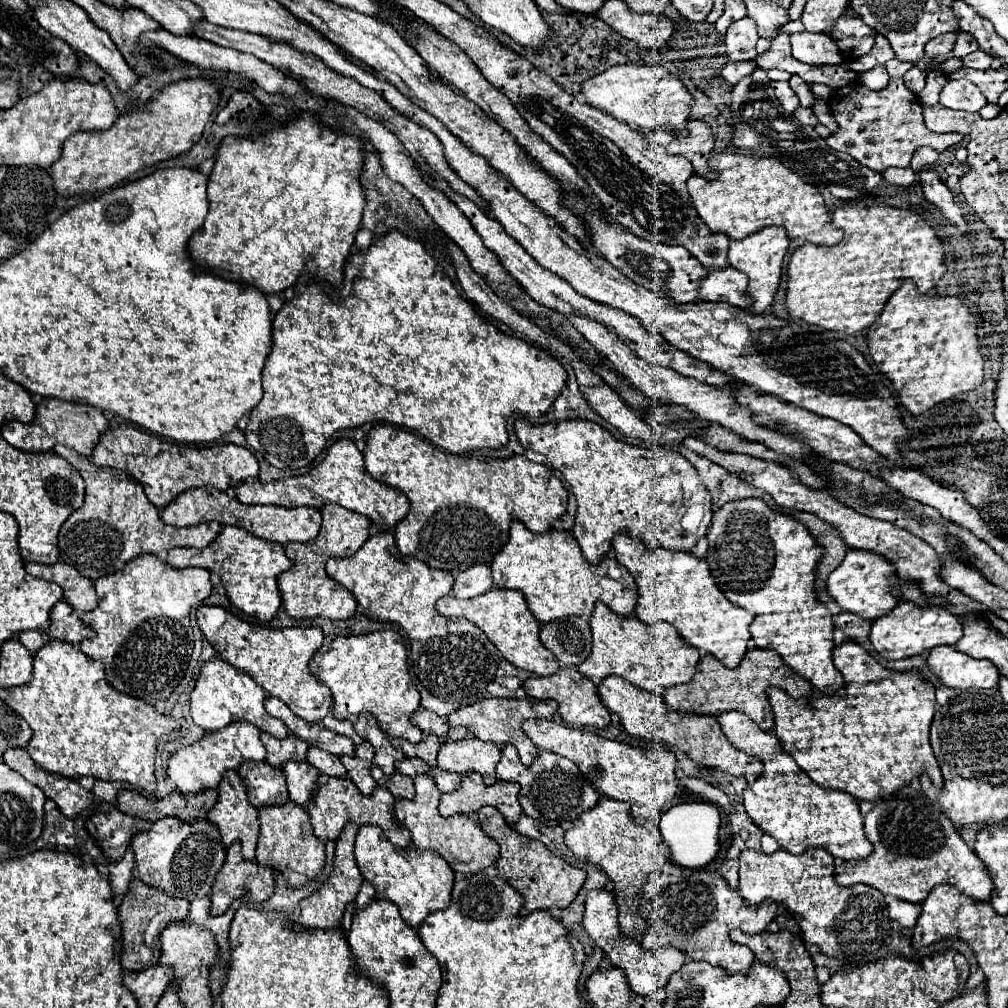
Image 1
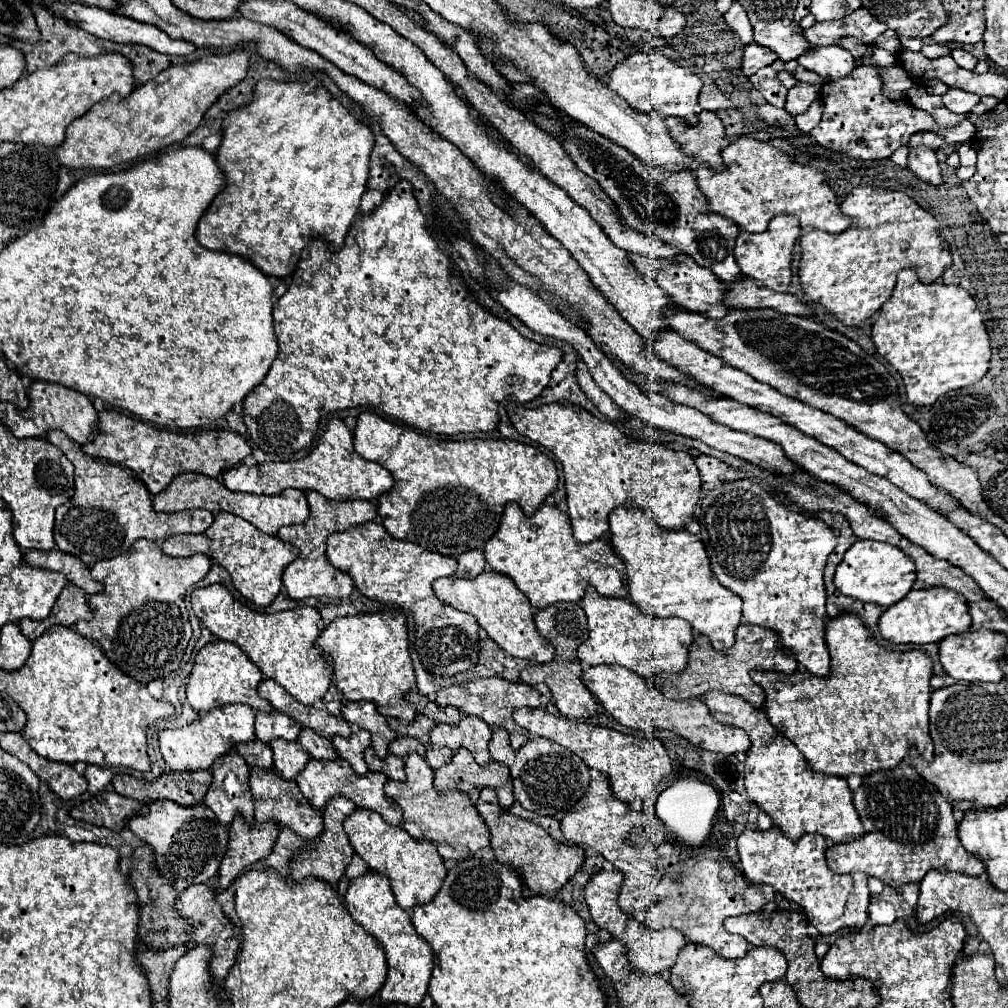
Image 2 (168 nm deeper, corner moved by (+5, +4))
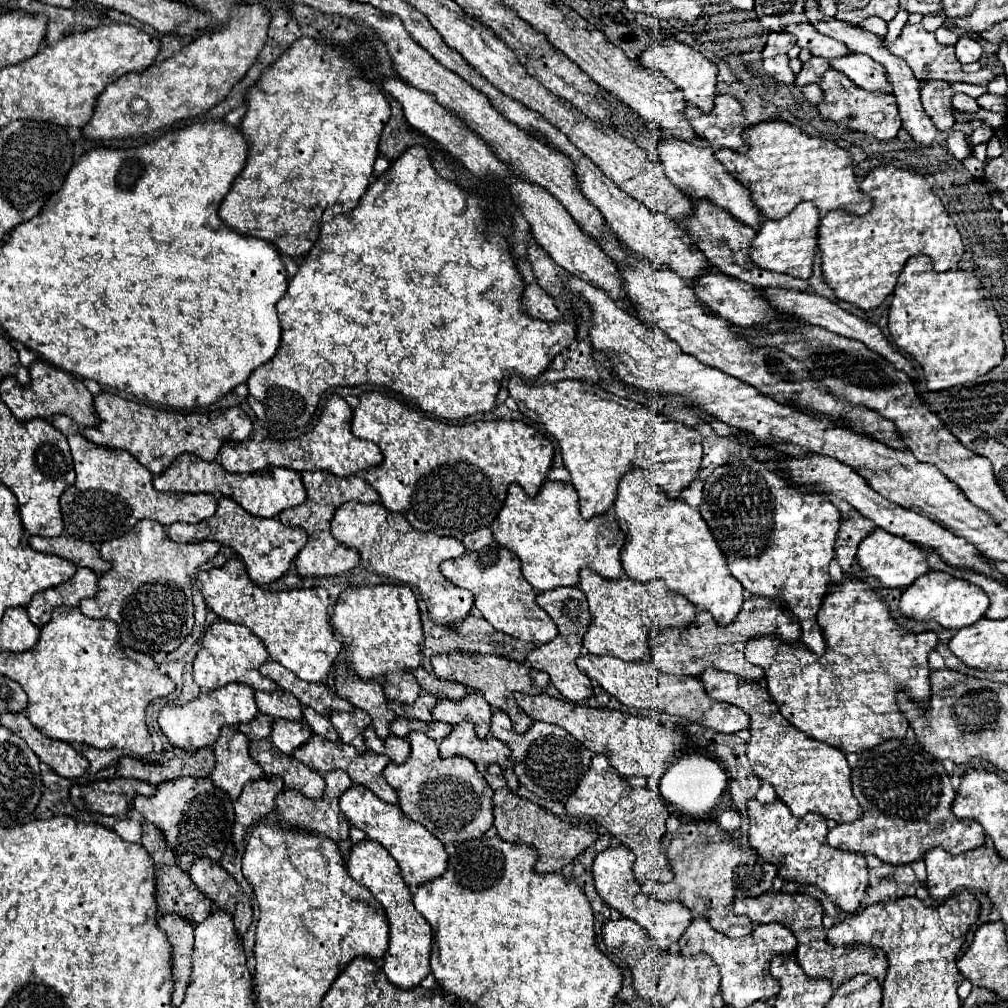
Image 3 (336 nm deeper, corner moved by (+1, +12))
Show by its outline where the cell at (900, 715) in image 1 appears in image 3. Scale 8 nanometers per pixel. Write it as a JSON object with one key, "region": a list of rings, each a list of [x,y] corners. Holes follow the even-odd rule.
{"region":[[[852,577],[842,579],[840,585],[830,585],[830,591],[818,611],[818,623],[826,639],[826,653],[822,657],[810,653],[802,643],[788,645],[776,637],[756,637],[748,641],[750,645],[746,645],[746,659],[764,669],[768,693],[776,701],[780,713],[808,737],[828,743],[846,755],[872,749],[882,745],[882,741],[904,739],[908,721],[900,713],[896,697],[904,691],[918,707],[928,705],[932,693],[928,655],[936,649],[938,637],[934,633],[914,635],[898,627],[878,593],[870,585]]]}

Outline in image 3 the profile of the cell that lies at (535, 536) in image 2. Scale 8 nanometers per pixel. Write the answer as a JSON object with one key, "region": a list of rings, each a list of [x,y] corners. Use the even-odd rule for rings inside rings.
{"region":[[[546,481],[536,497],[528,497],[520,485],[510,485],[506,503],[498,517],[492,523],[492,535],[494,541],[508,551],[516,553],[522,561],[522,575],[524,579],[540,593],[550,591],[556,587],[572,587],[580,579],[580,569],[590,567],[604,579],[622,579],[624,569],[620,561],[620,549],[624,545],[624,535],[610,515],[596,515],[592,519],[584,519],[578,511],[578,493],[572,485],[564,483],[552,483]]]}

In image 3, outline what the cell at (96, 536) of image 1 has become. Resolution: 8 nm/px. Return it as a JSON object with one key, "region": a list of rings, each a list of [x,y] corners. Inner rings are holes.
{"region":[[[54,415],[52,425],[68,437],[76,481],[60,495],[64,529],[68,535],[78,537],[82,541],[90,541],[96,549],[104,541],[112,541],[116,537],[126,535],[138,521],[152,519],[160,525],[168,527],[176,521],[184,523],[200,523],[216,513],[216,497],[198,493],[160,493],[152,487],[152,473],[142,467],[128,451],[108,449],[90,443],[78,429],[78,425],[64,415]]]}

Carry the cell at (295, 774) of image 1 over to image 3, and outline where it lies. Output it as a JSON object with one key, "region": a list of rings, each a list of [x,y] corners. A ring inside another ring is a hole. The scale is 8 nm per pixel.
{"region":[[[276,719],[272,725],[270,741],[284,753],[292,755],[298,747],[306,745],[312,739],[312,731],[306,721],[286,721]]]}

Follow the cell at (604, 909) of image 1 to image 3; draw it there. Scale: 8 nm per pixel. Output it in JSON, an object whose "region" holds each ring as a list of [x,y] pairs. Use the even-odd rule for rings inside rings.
{"region":[[[608,847],[606,851],[598,853],[592,865],[592,875],[594,875],[594,887],[598,891],[598,895],[602,897],[602,901],[616,909],[622,917],[636,921],[642,929],[646,929],[654,943],[660,949],[668,949],[672,943],[676,943],[682,933],[688,929],[688,925],[692,923],[692,913],[680,905],[680,903],[660,903],[648,895],[642,893],[640,885],[634,883],[634,875],[632,875],[632,863],[634,863],[634,853],[628,851],[626,847]]]}

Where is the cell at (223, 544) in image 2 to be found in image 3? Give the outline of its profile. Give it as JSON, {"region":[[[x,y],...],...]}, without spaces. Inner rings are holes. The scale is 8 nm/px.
{"region":[[[226,497],[218,499],[216,513],[196,525],[190,523],[172,523],[168,527],[168,537],[176,543],[196,543],[196,541],[218,541],[222,545],[232,547],[232,551],[244,561],[248,577],[256,585],[268,585],[278,581],[288,569],[298,551],[306,545],[306,533],[302,529],[290,529],[284,527],[278,519],[260,519],[250,513],[246,513],[236,501],[230,501]]]}

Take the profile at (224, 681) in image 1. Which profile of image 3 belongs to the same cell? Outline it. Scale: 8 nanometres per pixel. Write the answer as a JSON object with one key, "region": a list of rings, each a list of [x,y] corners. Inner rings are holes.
{"region":[[[216,621],[204,635],[202,647],[194,659],[194,683],[202,691],[214,691],[228,683],[244,683],[256,691],[276,691],[276,683],[258,673],[260,665],[268,661],[268,651],[264,643],[242,625],[228,621]]]}

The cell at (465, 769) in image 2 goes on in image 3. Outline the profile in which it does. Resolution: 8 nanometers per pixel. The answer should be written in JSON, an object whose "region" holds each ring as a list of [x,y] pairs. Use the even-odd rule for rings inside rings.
{"region":[[[466,721],[458,723],[454,727],[454,731],[450,733],[450,737],[446,737],[440,743],[440,753],[442,753],[442,757],[454,757],[454,755],[466,757],[466,759],[474,761],[476,765],[478,763],[484,763],[484,765],[498,763],[502,767],[508,789],[516,791],[518,785],[520,785],[518,777],[514,775],[514,769],[512,769],[510,749],[502,741],[498,741],[494,737],[478,739],[476,733],[474,733],[472,723],[466,723]]]}

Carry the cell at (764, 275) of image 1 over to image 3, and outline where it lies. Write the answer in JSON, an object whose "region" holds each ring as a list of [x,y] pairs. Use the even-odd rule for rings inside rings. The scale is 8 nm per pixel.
{"region":[[[800,203],[794,211],[778,221],[762,221],[750,243],[750,259],[768,271],[788,273],[798,279],[808,279],[812,275],[812,261],[816,253],[816,235],[820,225],[820,211],[812,203]]]}

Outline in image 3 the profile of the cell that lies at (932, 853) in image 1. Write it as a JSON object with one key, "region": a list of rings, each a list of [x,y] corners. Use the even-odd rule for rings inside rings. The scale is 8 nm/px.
{"region":[[[906,737],[902,741],[886,741],[876,749],[858,753],[858,757],[860,757],[858,765],[852,769],[852,789],[854,797],[860,801],[864,809],[864,815],[854,823],[836,825],[828,833],[828,843],[832,847],[862,855],[874,855],[890,865],[910,865],[918,859],[924,859],[926,853],[936,845],[940,845],[952,855],[984,847],[986,839],[982,827],[974,821],[964,821],[954,817],[952,803],[956,791],[950,785],[950,777],[946,775],[944,765],[934,757],[930,757],[922,749],[922,745],[918,745],[918,741],[914,741],[912,737]]]}

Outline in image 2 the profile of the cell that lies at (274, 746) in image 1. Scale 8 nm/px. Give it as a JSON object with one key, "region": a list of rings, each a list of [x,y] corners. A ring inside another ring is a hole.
{"region":[[[258,711],[256,713],[256,737],[264,743],[272,739],[286,739],[286,741],[296,741],[302,725],[298,725],[296,719],[290,719],[282,711]]]}

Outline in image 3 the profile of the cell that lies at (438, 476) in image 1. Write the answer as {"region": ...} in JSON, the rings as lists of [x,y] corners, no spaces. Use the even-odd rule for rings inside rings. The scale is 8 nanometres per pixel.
{"region":[[[376,391],[362,397],[364,399],[354,409],[352,433],[358,439],[374,441],[384,455],[382,465],[368,469],[364,479],[376,489],[382,505],[388,511],[404,515],[406,521],[418,531],[432,531],[436,535],[462,539],[474,529],[490,527],[500,513],[506,491],[512,483],[522,485],[522,489],[534,497],[546,481],[548,471],[552,469],[552,441],[522,421],[480,421],[480,425],[448,425],[444,421],[430,419],[422,411],[410,409],[400,401]]]}

